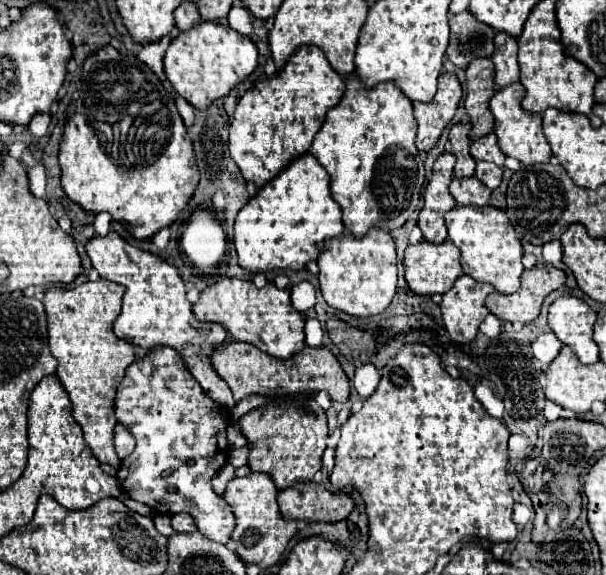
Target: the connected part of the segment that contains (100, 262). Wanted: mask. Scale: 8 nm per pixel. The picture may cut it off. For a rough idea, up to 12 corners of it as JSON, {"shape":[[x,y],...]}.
{"shape":[[116,231],[86,251],[126,287],[116,337],[174,347],[216,403],[230,387],[208,361],[226,329],[194,317],[178,269]]}

